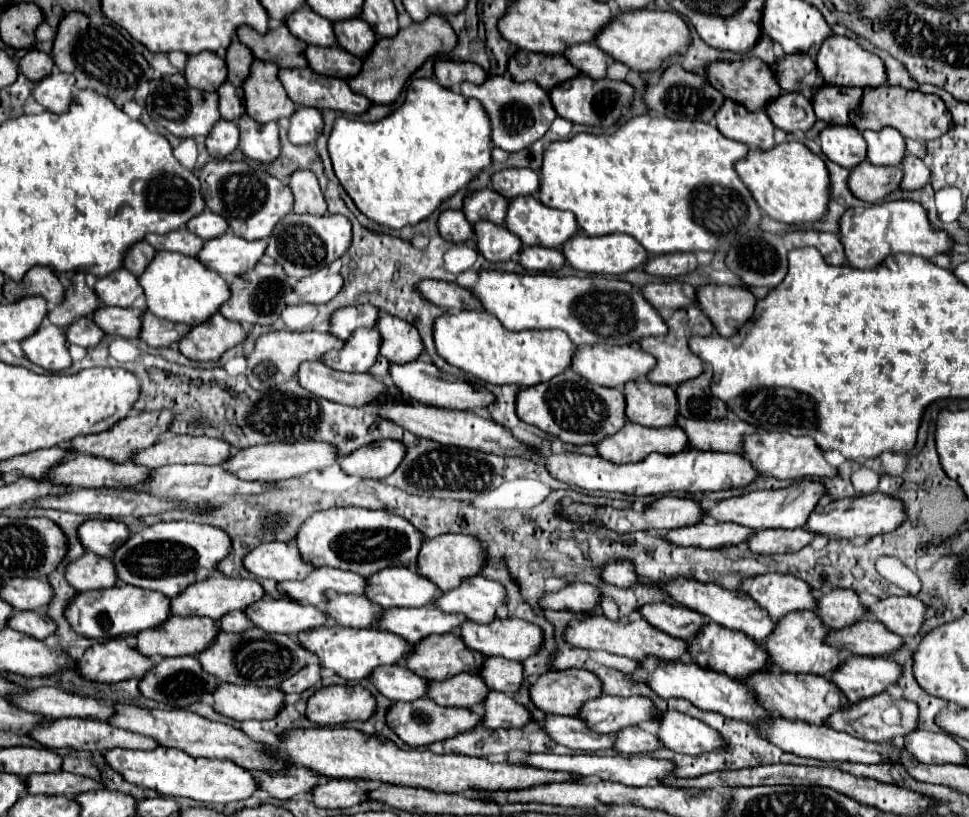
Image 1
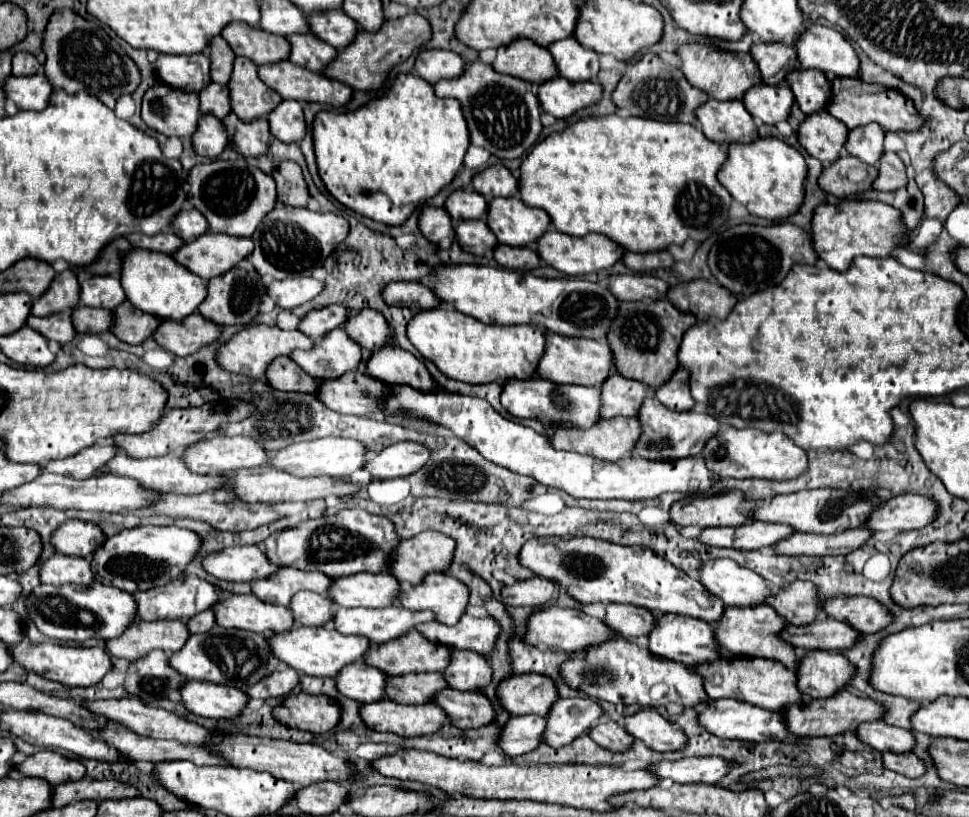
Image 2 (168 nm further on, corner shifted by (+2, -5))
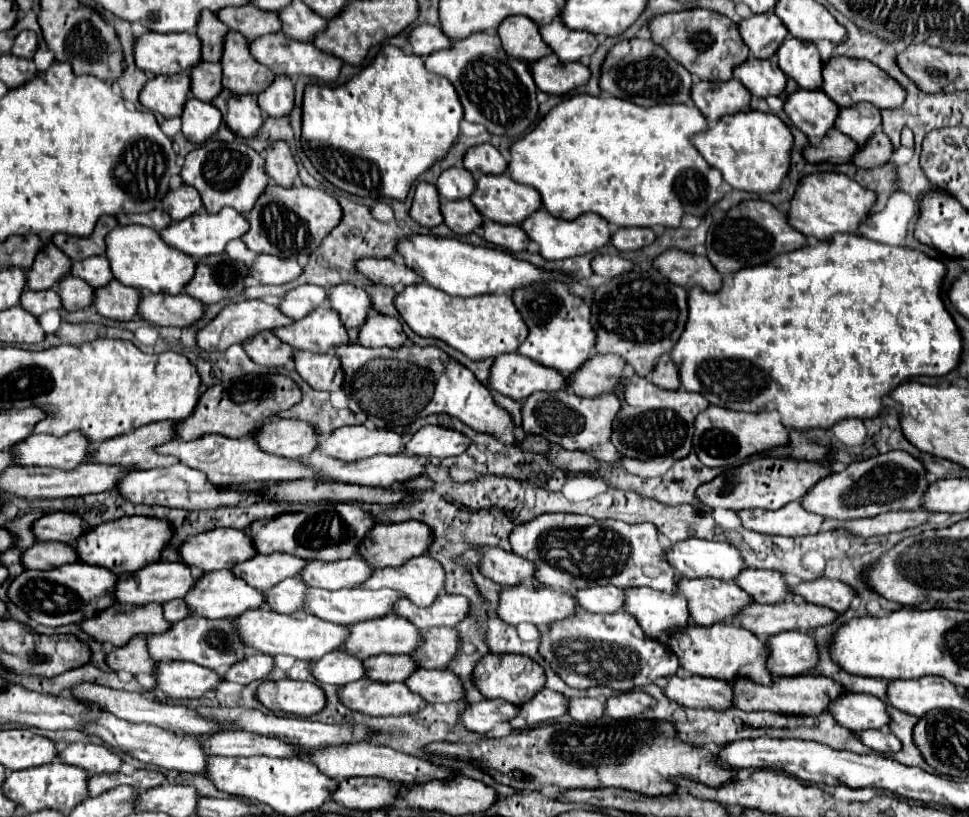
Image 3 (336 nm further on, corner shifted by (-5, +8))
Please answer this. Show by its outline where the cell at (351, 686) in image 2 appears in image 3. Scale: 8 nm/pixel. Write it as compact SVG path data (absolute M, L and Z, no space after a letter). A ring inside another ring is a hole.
M345 650L329 652L321 660L313 662L311 672L321 684L335 684L335 686L345 686L349 682L365 678L363 662L355 660L355 656L349 656Z

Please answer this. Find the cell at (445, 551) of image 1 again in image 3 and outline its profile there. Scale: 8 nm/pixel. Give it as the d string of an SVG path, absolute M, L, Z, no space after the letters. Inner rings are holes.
M409 520L399 524L383 522L377 524L361 544L361 556L375 568L399 568L401 564L425 554L429 550L429 544L433 544L433 530L427 524L421 524L419 520Z

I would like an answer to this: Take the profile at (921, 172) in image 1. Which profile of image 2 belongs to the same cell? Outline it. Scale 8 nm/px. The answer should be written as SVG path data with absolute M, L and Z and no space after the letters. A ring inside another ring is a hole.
M890 151L882 153L876 169L878 169L878 177L874 179L872 187L878 191L896 191L908 183L906 167L896 153Z

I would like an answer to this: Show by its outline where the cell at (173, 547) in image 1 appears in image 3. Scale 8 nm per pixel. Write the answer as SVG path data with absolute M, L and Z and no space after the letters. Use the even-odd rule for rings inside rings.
M123 516L119 520L111 520L105 524L99 524L95 528L89 528L75 544L75 550L79 554L81 562L103 566L111 570L113 574L123 572L137 572L139 568L145 568L149 564L155 564L161 560L163 548L171 542L173 526L167 518L149 518L149 516Z

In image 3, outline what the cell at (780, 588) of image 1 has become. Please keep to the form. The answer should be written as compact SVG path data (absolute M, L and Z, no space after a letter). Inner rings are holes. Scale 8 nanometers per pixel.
M689 538L667 550L669 562L685 578L717 578L733 582L745 570L743 554L729 542L707 542Z

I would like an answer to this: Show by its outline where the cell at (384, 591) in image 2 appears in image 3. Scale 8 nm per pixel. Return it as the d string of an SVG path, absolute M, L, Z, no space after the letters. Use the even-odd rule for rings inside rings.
M353 556L349 560L337 560L333 564L309 562L301 578L311 588L327 588L327 590L341 590L341 588L357 588L363 586L369 576L373 576L373 566L363 560L363 556Z

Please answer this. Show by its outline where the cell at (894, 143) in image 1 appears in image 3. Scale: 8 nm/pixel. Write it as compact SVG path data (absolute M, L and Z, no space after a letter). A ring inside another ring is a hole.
M865 102L855 104L853 108L841 108L835 128L863 146L877 132L877 128L881 128L881 110Z

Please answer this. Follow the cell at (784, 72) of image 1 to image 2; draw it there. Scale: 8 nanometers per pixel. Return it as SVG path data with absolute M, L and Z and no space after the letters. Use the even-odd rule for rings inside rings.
M754 43L750 47L750 55L758 63L762 81L766 85L784 83L784 69L796 69L798 59L794 47L786 43Z

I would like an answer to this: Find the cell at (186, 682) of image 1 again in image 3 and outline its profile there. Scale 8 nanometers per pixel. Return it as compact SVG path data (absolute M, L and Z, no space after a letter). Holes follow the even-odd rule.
M135 636L127 646L111 650L107 654L107 664L115 672L137 674L157 674L157 660L149 656L149 648L145 644L147 636Z

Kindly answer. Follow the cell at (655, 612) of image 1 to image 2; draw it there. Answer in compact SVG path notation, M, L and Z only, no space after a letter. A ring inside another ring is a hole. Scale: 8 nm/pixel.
M608 603L604 623L620 637L636 639L640 635L646 635L654 627L654 615L650 611L638 609L634 605Z

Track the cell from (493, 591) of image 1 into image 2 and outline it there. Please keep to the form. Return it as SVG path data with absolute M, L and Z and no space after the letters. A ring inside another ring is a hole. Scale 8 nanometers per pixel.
M428 573L422 583L404 587L398 595L398 605L420 611L434 611L434 619L444 625L454 625L468 605L468 587L444 573Z

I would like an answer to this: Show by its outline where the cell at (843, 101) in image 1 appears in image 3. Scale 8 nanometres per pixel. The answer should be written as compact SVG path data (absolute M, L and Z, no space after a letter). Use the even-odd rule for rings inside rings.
M789 36L779 48L777 60L779 60L781 70L789 78L793 78L801 88L805 90L821 88L823 60L815 44L805 42L805 40L795 40L793 36Z

